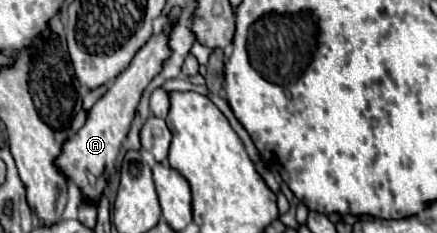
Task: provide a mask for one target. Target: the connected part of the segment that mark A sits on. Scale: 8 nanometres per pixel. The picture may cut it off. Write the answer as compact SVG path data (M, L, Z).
M169 19L165 29L157 37L151 37L137 51L137 55L131 61L131 65L109 85L105 95L101 95L101 99L97 99L97 103L87 111L85 125L71 139L67 139L67 143L63 143L61 155L55 159L55 167L59 169L59 173L63 173L69 179L69 183L73 181L77 185L77 189L79 189L79 173L89 171L89 173L93 173L97 177L97 185L89 193L81 193L83 199L87 199L93 205L99 203L99 197L101 197L103 189L109 185L111 169L115 167L115 159L117 159L117 153L121 149L121 143L125 141L125 137L129 133L129 125L133 121L135 107L137 107L137 103L141 99L143 89L161 71L161 63L171 55L171 51L167 47L171 25L173 25L173 19Z

